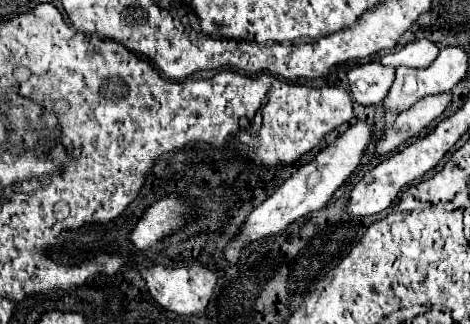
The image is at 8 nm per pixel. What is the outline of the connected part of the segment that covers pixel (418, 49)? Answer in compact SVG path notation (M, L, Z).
M421 39L421 41L413 41L413 43L407 43L401 51L397 53L387 53L383 59L381 59L381 65L387 65L387 67L399 67L399 65L405 65L405 67L415 67L415 69L423 69L427 65L431 65L431 61L435 61L439 49L427 41L427 39Z

